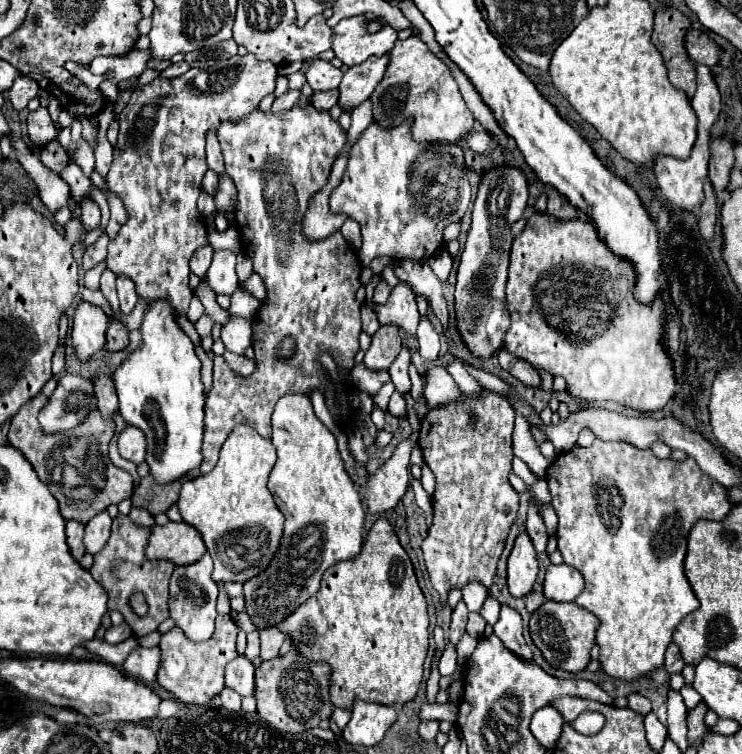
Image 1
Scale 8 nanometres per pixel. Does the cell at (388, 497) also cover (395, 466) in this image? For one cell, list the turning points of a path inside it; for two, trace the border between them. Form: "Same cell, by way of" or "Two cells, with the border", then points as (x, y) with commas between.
Same cell, by way of (392, 482)

